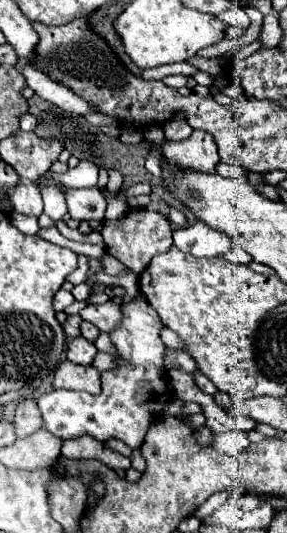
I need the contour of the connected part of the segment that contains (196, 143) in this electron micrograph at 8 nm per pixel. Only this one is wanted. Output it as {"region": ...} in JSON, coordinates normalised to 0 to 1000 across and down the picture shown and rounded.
{"region":[[[519,235],[498,244],[502,261],[526,261],[533,268],[564,274],[564,287],[599,306],[627,310],[634,317],[746,325],[767,295],[746,261],[718,246],[676,242],[669,253],[641,265],[575,265],[564,240]]]}

